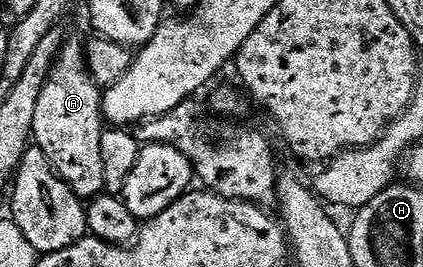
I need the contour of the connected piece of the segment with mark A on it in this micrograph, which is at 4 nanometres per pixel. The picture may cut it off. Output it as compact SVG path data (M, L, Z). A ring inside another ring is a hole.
M68 41L59 51L55 59L55 69L51 71L45 88L41 88L41 96L37 96L37 112L33 112L34 145L40 146L49 160L49 164L59 175L60 180L69 184L69 188L77 197L92 200L105 191L105 168L101 161L101 136L105 129L103 117L103 96L100 87L87 73L87 55L84 47Z

